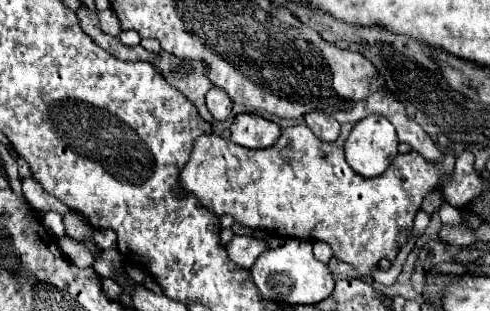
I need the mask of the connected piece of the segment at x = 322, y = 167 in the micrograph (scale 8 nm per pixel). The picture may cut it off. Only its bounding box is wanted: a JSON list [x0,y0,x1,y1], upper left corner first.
[179,123,455,276]

